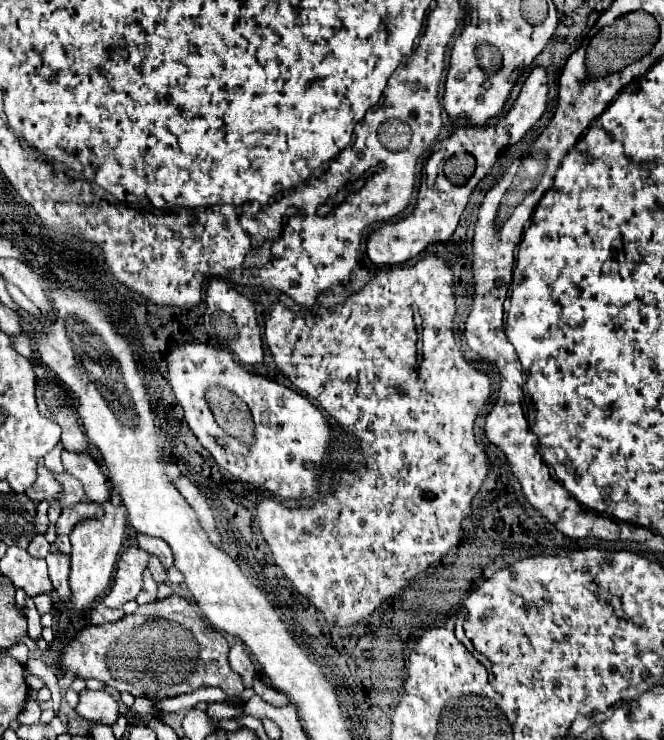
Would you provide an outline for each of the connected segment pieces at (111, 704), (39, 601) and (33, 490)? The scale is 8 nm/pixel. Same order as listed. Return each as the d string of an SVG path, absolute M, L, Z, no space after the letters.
M83 690L79 694L79 706L75 708L85 720L93 724L115 724L119 718L119 704L109 692Z
M39 594L39 596L33 598L33 602L35 602L39 614L49 614L49 612L51 612L53 602L51 602L51 596L49 596L49 594Z
M37 466L37 480L25 494L33 502L41 502L41 500L49 500L57 490L59 490L59 484L55 484L53 474L45 466Z

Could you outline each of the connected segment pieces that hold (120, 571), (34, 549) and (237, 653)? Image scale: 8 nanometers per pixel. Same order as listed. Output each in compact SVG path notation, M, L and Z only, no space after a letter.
M137 546L127 548L119 562L117 562L117 572L115 572L115 580L111 590L107 592L107 596L103 598L105 606L113 606L119 608L129 600L135 600L135 596L139 594L141 586L143 586L143 570L149 564L149 554L143 552Z
M37 534L37 536L31 540L27 552L29 552L31 556L35 556L35 558L45 558L45 556L49 554L49 542L45 540L43 534Z
M241 642L231 646L229 662L231 662L231 668L243 678L243 686L251 688L253 686L253 678L255 678L255 666L253 666L253 662L251 662L251 658L245 652L245 646Z

